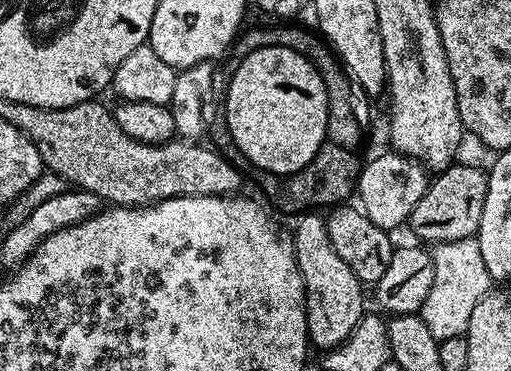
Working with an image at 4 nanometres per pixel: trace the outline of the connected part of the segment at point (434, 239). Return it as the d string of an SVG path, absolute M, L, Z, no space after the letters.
M461 161L433 176L424 197L420 197L416 209L412 209L408 228L415 240L426 245L437 245L448 241L473 239L477 236L480 217L484 213L484 201L488 193L488 175L478 167L469 167Z

